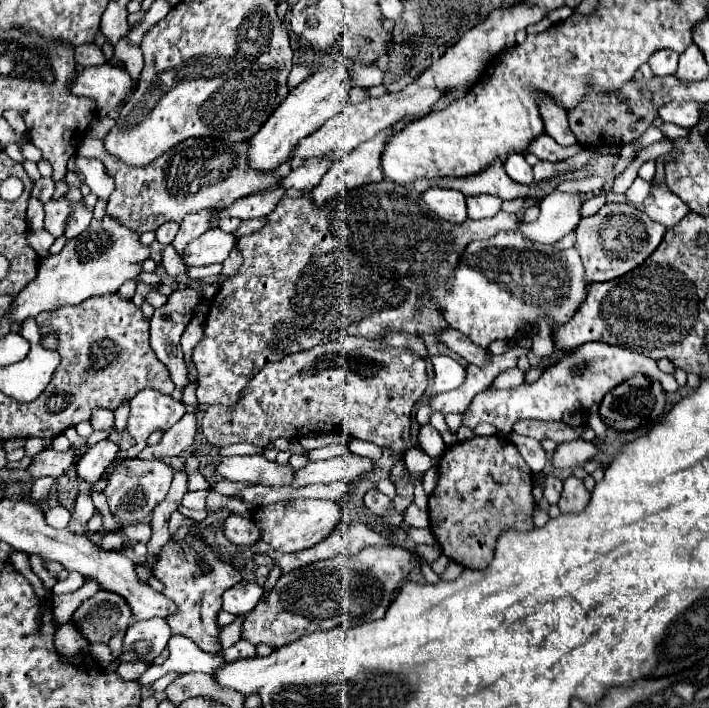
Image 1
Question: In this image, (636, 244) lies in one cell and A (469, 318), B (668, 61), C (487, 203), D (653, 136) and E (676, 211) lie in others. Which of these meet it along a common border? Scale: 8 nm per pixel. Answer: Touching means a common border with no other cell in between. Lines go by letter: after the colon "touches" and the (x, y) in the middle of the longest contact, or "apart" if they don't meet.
A: touches (582, 264)
B: apart
C: apart
D: apart
E: touches (654, 220)

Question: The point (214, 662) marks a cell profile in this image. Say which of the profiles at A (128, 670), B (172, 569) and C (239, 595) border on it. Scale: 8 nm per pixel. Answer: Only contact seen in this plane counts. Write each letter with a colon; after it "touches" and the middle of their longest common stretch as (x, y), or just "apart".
A: touches (143, 673)
B: touches (196, 644)
C: apart

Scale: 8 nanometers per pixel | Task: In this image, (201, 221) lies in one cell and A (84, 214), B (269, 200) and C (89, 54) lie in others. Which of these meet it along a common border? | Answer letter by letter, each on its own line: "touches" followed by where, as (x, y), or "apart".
A: apart
B: touches (214, 218)
C: apart

